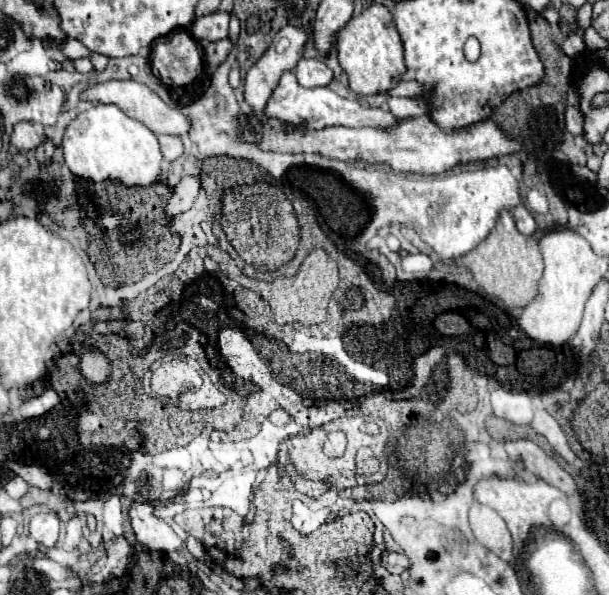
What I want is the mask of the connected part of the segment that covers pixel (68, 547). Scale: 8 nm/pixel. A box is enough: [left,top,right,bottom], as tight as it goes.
[63,517,83,551]

